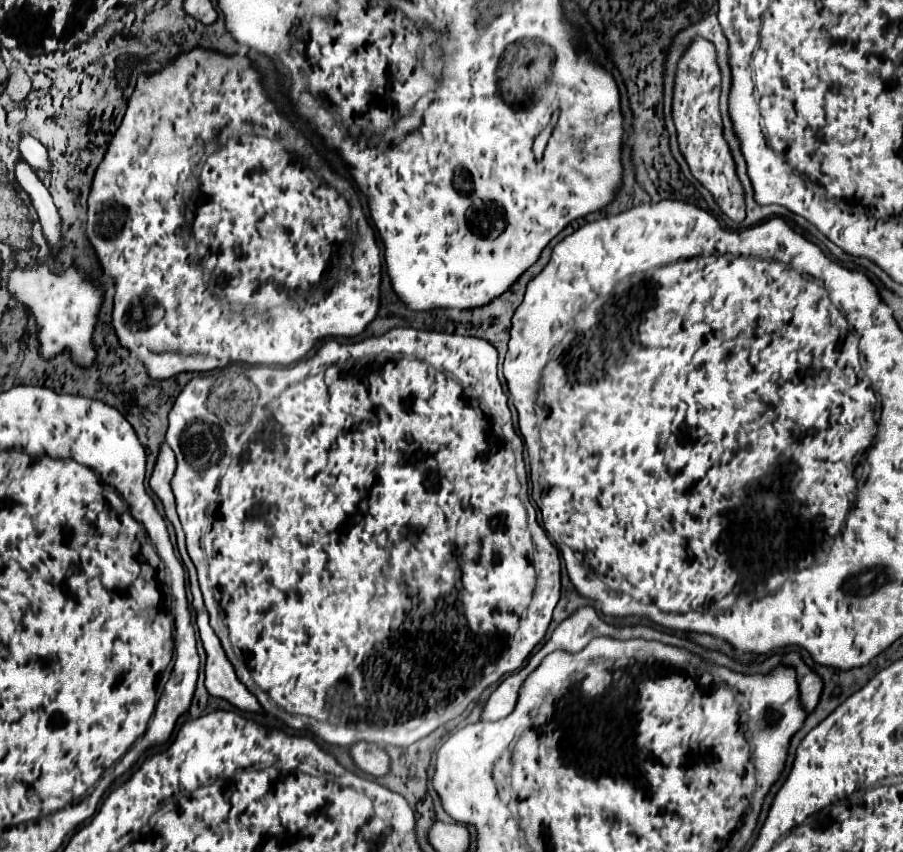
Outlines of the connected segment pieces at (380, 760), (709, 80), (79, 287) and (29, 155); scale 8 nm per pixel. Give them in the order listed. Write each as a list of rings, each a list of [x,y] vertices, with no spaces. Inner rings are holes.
[[[355,743],[351,747],[351,757],[361,771],[373,777],[385,777],[391,769],[391,759],[387,751],[377,747],[375,743]]]
[[[695,39],[679,61],[675,77],[673,121],[679,135],[679,147],[689,163],[693,177],[713,193],[717,205],[729,219],[741,223],[745,219],[745,191],[737,177],[737,167],[731,149],[723,137],[719,97],[721,69],[717,65],[717,51],[707,39]]]
[[[39,261],[35,267],[29,269],[13,269],[9,277],[11,293],[17,297],[17,301],[21,301],[33,311],[37,323],[41,325],[39,331],[41,357],[49,359],[61,353],[63,349],[71,349],[73,359],[77,359],[81,365],[89,365],[95,357],[91,335],[95,329],[97,311],[101,307],[101,291],[91,283],[91,279],[83,275],[77,267],[69,267],[65,273],[55,275]]]
[[[23,135],[23,137],[21,137],[21,153],[23,153],[23,159],[25,159],[35,171],[43,171],[43,173],[49,173],[49,171],[51,171],[47,149],[45,149],[37,139],[33,139],[33,137],[29,137],[29,135]]]

